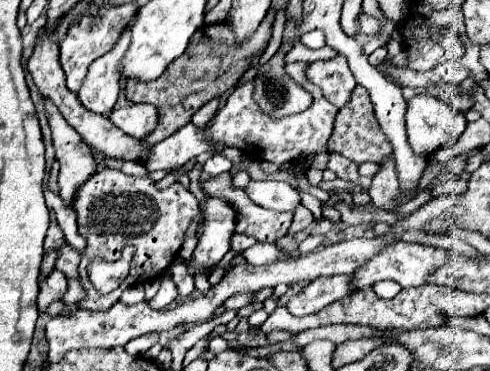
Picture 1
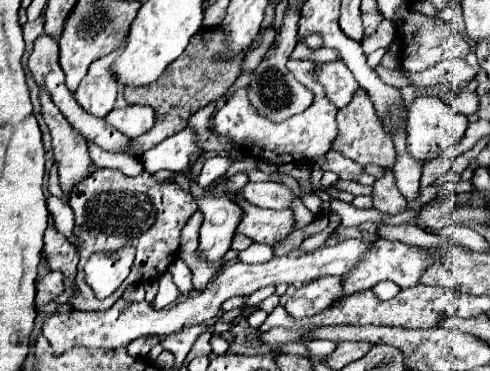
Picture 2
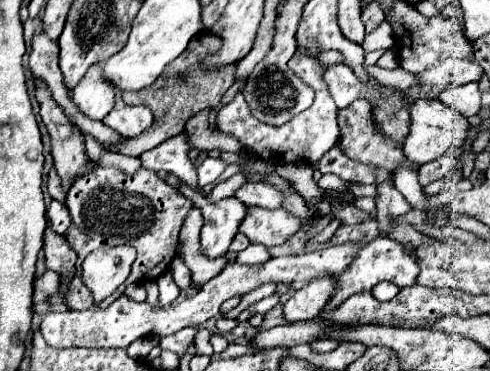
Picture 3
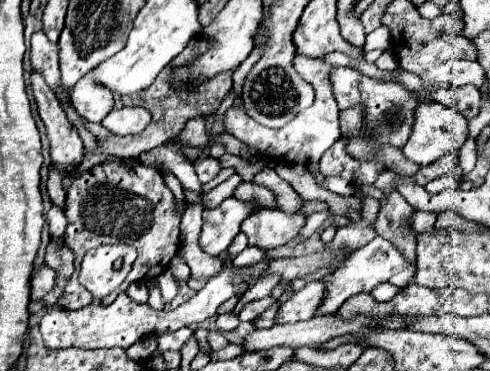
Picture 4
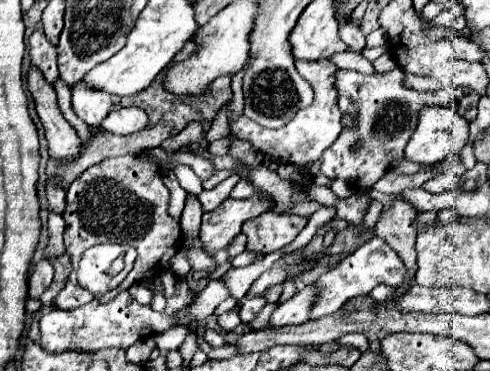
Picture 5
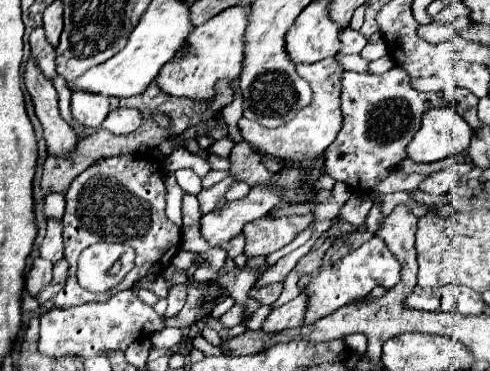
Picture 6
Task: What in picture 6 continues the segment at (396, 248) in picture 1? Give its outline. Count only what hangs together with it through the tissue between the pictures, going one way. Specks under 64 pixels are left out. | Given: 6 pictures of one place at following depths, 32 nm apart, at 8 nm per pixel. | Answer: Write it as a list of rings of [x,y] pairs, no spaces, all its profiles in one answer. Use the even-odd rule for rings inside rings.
[[[374,236],[374,240],[368,240],[358,250],[346,254],[340,262],[328,266],[326,270],[322,270],[318,274],[318,278],[314,278],[308,284],[310,300],[308,300],[308,312],[306,312],[304,322],[310,324],[312,320],[324,318],[324,316],[332,314],[334,310],[338,310],[340,306],[353,302],[354,299],[367,297],[375,286],[381,285],[390,289],[400,282],[401,274],[402,264],[390,252],[390,248],[384,244],[384,240]]]

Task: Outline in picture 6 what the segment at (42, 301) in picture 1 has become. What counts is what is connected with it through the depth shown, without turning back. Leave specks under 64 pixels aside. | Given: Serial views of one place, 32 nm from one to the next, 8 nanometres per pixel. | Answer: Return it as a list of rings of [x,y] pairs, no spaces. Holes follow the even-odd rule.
[[[38,258],[34,260],[30,272],[26,274],[26,290],[30,296],[38,296],[42,292],[44,286],[48,286],[52,282],[52,262]]]

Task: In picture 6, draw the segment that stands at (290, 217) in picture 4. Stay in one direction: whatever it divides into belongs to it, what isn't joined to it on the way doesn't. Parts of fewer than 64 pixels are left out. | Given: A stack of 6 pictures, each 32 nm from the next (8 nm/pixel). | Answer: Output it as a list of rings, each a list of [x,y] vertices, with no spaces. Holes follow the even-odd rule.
[[[266,214],[254,222],[244,226],[246,248],[244,254],[248,256],[268,256],[282,246],[290,244],[308,224],[312,222],[312,214],[308,216],[282,216],[274,218]]]

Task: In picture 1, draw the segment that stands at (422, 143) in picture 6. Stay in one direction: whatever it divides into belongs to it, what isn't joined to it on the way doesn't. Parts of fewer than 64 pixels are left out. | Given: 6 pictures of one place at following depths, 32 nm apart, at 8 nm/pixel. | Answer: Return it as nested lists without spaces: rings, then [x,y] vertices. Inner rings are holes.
[[[418,94],[414,98],[408,100],[408,110],[406,110],[406,132],[408,132],[408,142],[412,146],[412,150],[422,156],[434,156],[436,150],[452,144],[454,140],[458,140],[462,136],[466,128],[466,118],[462,112],[456,112],[450,104],[428,96],[428,94]]]

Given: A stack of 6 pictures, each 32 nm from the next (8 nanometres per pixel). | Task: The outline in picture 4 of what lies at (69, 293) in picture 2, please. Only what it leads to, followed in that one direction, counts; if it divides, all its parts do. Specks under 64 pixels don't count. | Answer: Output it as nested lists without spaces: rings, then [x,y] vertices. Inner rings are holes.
[[[50,236],[48,246],[46,246],[46,264],[56,270],[56,288],[52,292],[48,292],[48,296],[44,296],[44,304],[48,308],[54,308],[58,298],[64,292],[66,282],[70,280],[72,272],[74,272],[74,254],[68,250],[66,244],[58,244],[58,240],[54,236]]]

